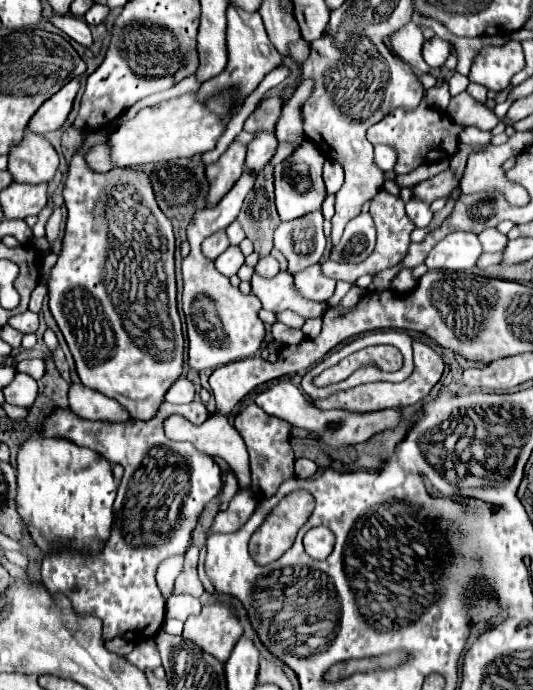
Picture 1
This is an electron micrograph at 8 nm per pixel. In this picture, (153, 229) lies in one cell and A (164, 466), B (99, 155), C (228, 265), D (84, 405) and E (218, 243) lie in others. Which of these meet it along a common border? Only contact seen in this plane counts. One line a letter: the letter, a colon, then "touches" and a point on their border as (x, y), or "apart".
A: touches (159, 408)
B: touches (90, 166)
C: apart
D: touches (103, 394)
E: apart

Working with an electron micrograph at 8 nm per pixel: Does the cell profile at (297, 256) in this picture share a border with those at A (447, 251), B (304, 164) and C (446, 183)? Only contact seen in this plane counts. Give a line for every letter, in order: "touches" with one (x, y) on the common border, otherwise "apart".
A: apart
B: touches (300, 216)
C: apart

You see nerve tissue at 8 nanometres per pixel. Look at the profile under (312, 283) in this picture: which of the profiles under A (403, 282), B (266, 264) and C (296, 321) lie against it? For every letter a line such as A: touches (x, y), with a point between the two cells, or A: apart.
A: apart
B: apart
C: apart

